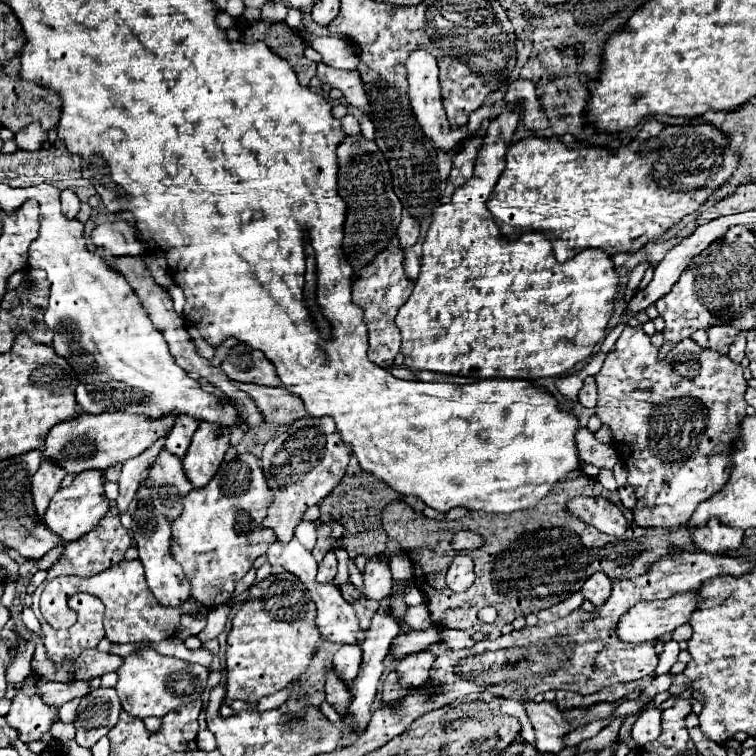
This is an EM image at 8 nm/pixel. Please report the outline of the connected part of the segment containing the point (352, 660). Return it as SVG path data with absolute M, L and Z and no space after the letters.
M341 646L333 658L333 664L335 664L335 670L339 672L339 676L349 684L351 680L355 680L355 674L359 672L359 666L361 666L361 660L363 660L363 650L359 646Z

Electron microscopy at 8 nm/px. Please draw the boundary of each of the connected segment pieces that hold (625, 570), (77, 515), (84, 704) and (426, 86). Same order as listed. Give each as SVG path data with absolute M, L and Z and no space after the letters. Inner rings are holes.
M579 470L559 480L559 484L555 484L549 490L549 494L541 498L541 502L537 502L533 508L527 510L519 510L513 514L469 512L461 520L433 520L423 516L421 512L415 512L409 504L395 500L387 504L383 510L383 528L411 556L413 582L427 598L427 610L433 626L467 630L471 634L481 630L477 612L485 606L493 606L497 610L499 618L495 626L501 628L505 624L511 624L517 616L539 614L541 610L563 602L571 594L579 592L581 584L597 570L605 572L611 580L629 580L641 576L645 570L649 570L653 562L657 562L663 556L669 556L673 550L677 552L697 550L693 546L689 528L677 528L677 530L639 528L633 522L631 510L621 506L617 492L605 490L601 484L593 482L593 478L585 476ZM603 494L607 500L615 502L623 510L629 522L629 528L623 538L607 538L607 534L599 532L591 524L585 524L567 510L567 502L573 500L575 496L603 496ZM459 530L477 530L485 538L483 548L469 552L469 556L475 562L477 580L463 594L451 592L445 586L445 578L423 574L429 568L421 568L423 564L419 562L419 542L425 542L425 538L433 542L451 540L453 534Z
M85 470L83 474L75 476L75 480L73 480L73 484L69 488L61 488L51 498L51 504L49 504L47 512L45 512L43 522L47 524L47 528L51 532L61 536L63 542L79 540L83 534L91 532L101 522L101 518L107 514L109 500L107 500L107 496L103 492L101 476L103 474L99 474L99 470Z
M97 688L83 696L77 708L77 744L95 744L115 726L121 702L113 688Z
M415 50L411 52L411 58L407 60L405 64L407 68L407 80L409 80L409 102L411 102L411 108L413 108L413 116L417 118L425 138L431 140L431 144L443 152L451 152L461 140L469 138L471 134L480 130L481 124L484 120L490 119L492 116L492 108L497 103L500 103L504 97L504 91L507 86L501 86L493 91L485 100L483 105L472 112L469 116L469 120L466 126L451 130L447 118L445 118L445 110L443 110L443 102L441 102L441 94L439 94L439 70L437 70L437 60L435 56L431 56L429 52L425 50Z

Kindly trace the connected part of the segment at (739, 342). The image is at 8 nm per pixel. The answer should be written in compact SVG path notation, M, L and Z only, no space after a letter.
M741 334L741 338L737 338L735 344L731 346L731 350L729 350L729 358L735 360L737 364L741 364L743 356L745 356L745 336Z

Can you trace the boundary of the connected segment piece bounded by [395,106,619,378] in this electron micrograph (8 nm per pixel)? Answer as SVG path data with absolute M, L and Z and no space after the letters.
M509 106L489 122L473 178L455 190L451 202L437 206L433 212L433 222L423 242L419 280L395 318L403 338L405 366L411 370L435 370L471 378L561 376L593 356L595 344L605 336L619 284L611 256L603 250L585 250L581 256L561 264L555 260L553 246L545 234L527 232L517 240L507 240L487 210L487 198L505 170L505 152L513 142L519 118L521 110Z

